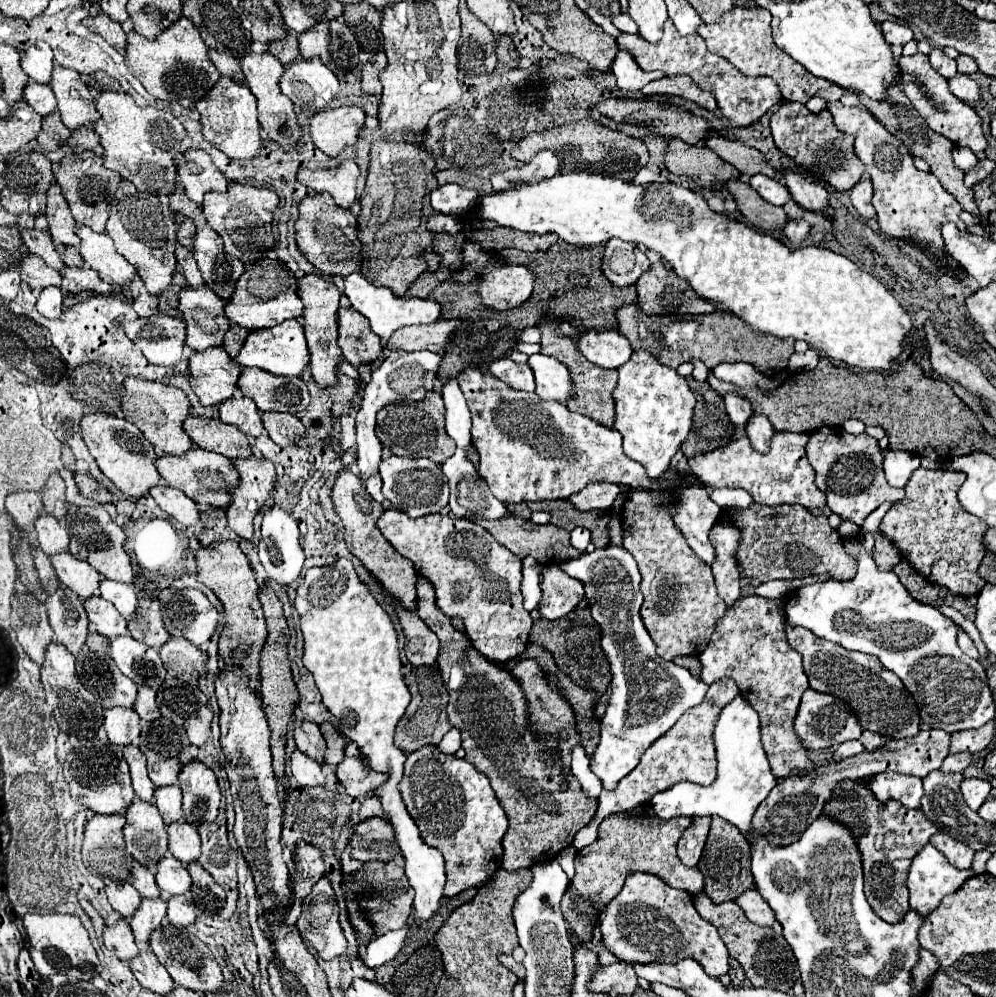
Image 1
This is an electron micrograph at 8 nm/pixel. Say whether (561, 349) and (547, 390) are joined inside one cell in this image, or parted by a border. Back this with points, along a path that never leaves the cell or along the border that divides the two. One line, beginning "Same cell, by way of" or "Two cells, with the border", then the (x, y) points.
Two cells, with the border (539, 343), (541, 345), (540, 353), (561, 361), (570, 370), (574, 380), (575, 395), (569, 398), (566, 404)

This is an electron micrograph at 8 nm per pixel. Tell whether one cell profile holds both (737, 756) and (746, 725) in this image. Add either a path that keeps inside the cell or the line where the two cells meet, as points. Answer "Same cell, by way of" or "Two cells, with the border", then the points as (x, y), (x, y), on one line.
Same cell, by way of (745, 741)

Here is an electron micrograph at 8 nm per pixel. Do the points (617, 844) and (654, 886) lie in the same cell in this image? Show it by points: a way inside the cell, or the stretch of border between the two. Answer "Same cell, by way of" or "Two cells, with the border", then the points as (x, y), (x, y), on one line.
Two cells, with the border (613, 899), (622, 891), (626, 879), (632, 873), (637, 872), (651, 873), (656, 875), (656, 877), (661, 877), (670, 887), (688, 891), (693, 896)

